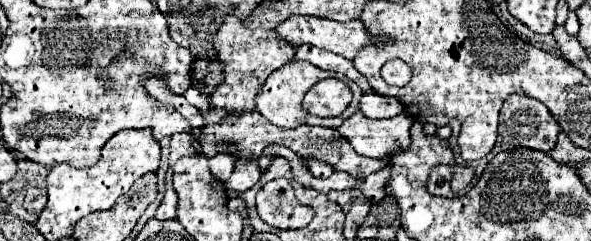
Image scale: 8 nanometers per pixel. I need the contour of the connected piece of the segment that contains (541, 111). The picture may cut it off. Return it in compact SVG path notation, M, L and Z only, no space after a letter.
M513 94L503 102L503 108L501 108L501 114L499 114L499 136L497 136L495 148L491 150L489 156L485 156L483 160L473 162L471 166L475 168L475 174L479 176L483 172L483 164L489 162L489 158L495 152L501 152L501 150L507 150L507 148L517 148L517 146L549 152L551 146L555 146L555 142L557 142L557 134L559 134L559 124L555 122L555 118L551 116L549 108L543 102L539 102L539 100L531 98L531 96Z

